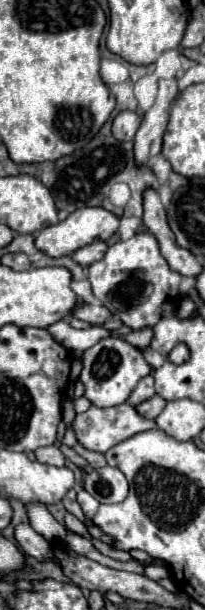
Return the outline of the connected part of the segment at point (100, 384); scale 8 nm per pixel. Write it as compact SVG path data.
M107 337L97 341L81 355L81 363L83 363L83 373L79 379L83 379L85 397L97 407L113 407L125 403L131 391L135 389L135 385L139 383L139 379L147 377L153 371L153 367L143 359L141 349L117 337Z

